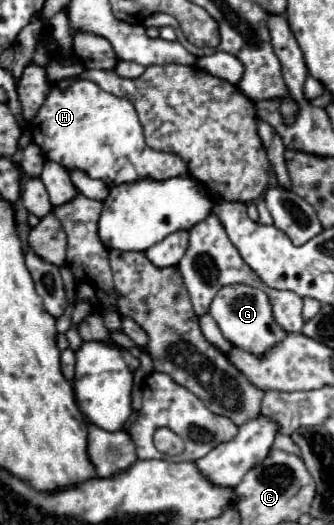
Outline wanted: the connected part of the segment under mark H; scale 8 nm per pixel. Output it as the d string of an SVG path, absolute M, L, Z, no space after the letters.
M86 79L74 81L66 91L54 87L34 121L30 121L30 131L32 141L42 149L46 159L66 169L82 169L90 177L102 179L108 187L144 177L164 181L188 171L178 155L154 151L144 143L142 125L128 99L106 93Z

